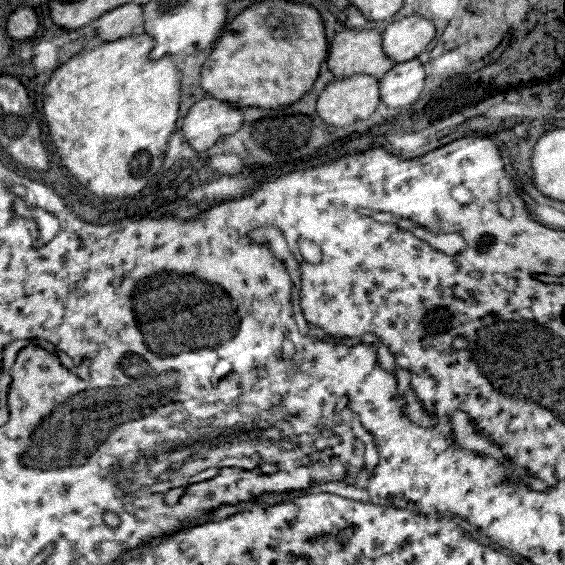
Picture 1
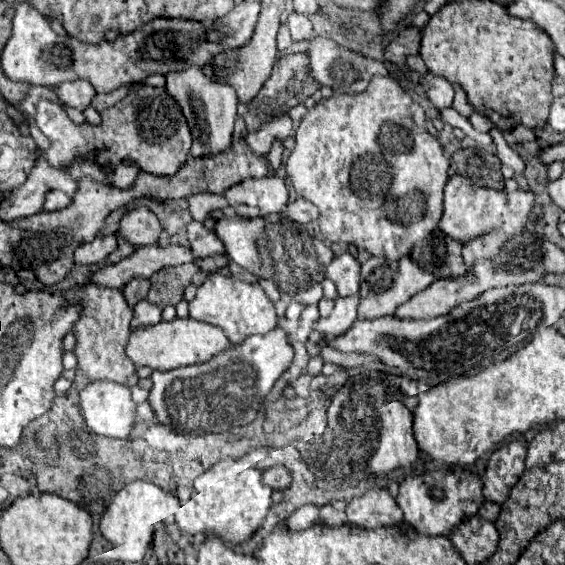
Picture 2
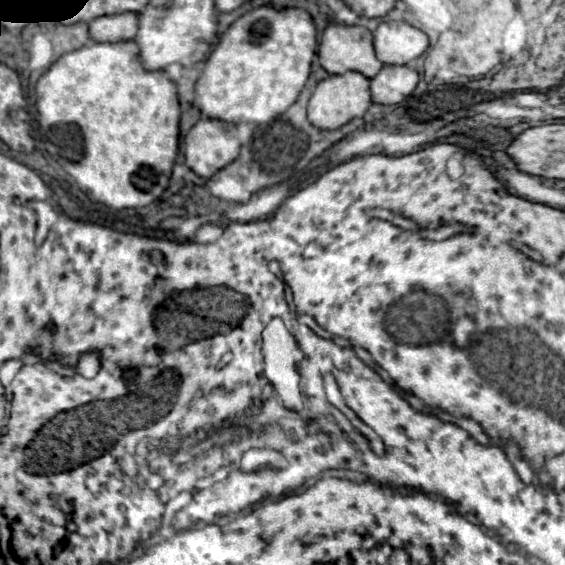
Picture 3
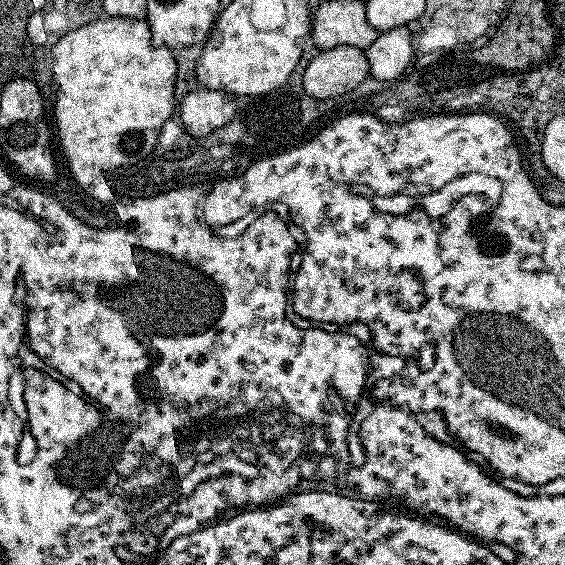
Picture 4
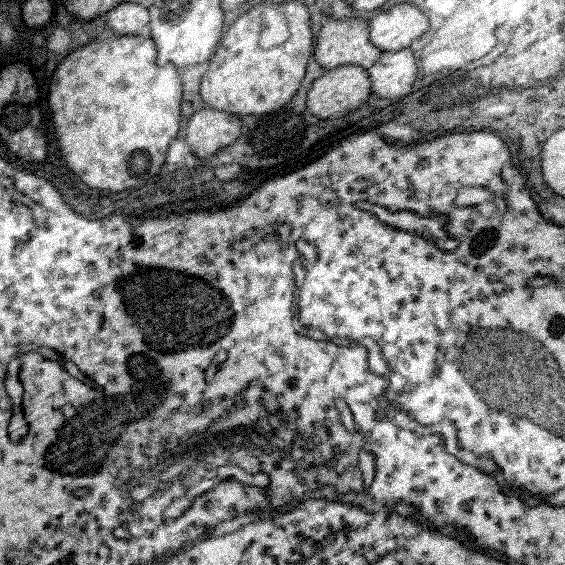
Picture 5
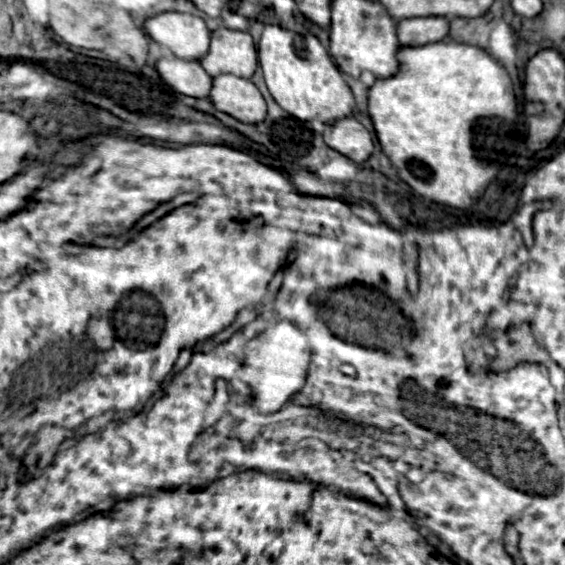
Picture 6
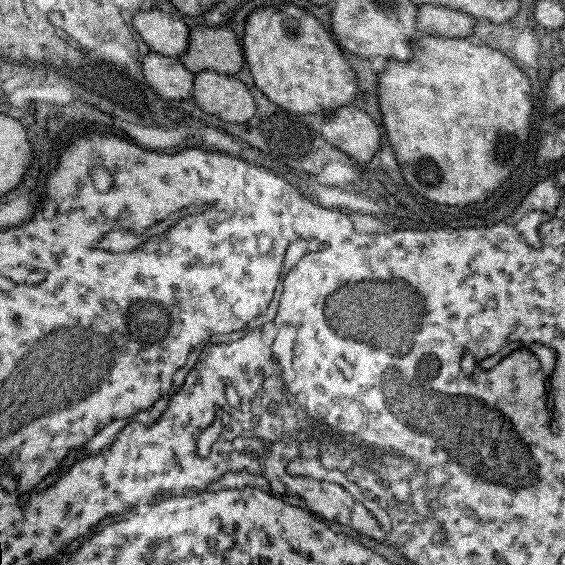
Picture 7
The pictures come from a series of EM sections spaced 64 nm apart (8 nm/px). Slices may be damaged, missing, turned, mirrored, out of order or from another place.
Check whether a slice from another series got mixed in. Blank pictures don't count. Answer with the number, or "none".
2

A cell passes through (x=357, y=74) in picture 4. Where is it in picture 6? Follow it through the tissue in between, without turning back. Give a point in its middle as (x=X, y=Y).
(x=240, y=99)

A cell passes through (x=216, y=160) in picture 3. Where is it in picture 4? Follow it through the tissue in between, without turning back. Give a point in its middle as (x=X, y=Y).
(x=203, y=112)

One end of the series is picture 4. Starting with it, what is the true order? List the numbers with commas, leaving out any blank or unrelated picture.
4, 5, 1, 7, 3, 6

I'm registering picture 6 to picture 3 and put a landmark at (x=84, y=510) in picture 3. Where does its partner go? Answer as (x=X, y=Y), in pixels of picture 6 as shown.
(x=496, y=528)

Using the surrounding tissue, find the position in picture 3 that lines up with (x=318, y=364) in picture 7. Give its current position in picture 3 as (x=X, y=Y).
(x=245, y=359)

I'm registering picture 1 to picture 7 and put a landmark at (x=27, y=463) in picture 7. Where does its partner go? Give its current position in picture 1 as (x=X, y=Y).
(x=542, y=445)

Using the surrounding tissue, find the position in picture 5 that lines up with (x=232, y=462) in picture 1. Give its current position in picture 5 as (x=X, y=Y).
(x=227, y=467)

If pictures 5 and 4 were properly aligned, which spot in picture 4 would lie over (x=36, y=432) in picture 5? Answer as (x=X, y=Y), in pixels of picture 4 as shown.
(x=41, y=448)

